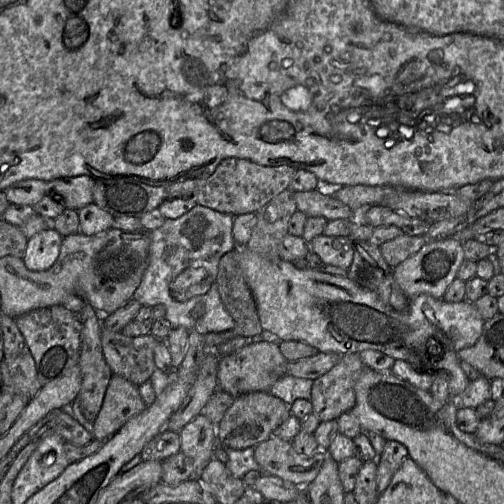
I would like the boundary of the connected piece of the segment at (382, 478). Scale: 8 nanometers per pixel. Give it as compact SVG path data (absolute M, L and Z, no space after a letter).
M393 440L386 442L383 452L377 457L376 484L380 495L390 484L393 475L409 456L407 448Z

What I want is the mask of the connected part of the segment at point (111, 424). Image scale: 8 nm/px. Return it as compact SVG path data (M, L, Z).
M112 375L101 409L92 422L93 438L106 441L146 407L138 386L120 375Z

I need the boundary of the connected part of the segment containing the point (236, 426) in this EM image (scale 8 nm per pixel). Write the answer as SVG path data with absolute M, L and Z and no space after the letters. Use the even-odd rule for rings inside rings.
M249 392L234 397L233 404L227 409L216 425L216 443L213 458L226 463L228 456L224 448L242 450L255 447L272 436L272 432L291 415L290 405L269 392Z

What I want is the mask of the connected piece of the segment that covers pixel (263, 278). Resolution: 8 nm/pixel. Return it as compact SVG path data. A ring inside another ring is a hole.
M236 246L235 250L239 253L239 267L253 294L262 329L277 335L281 341L301 341L315 347L319 352L332 352L341 356L359 354L363 350L376 350L395 360L404 360L420 371L419 365L439 362L447 351L459 352L471 347L481 336L485 320L474 304L467 300L446 302L420 294L409 299L406 311L398 312L384 304L376 291L358 286L347 276L333 276L311 268L298 269L293 262L267 259L246 246Z

